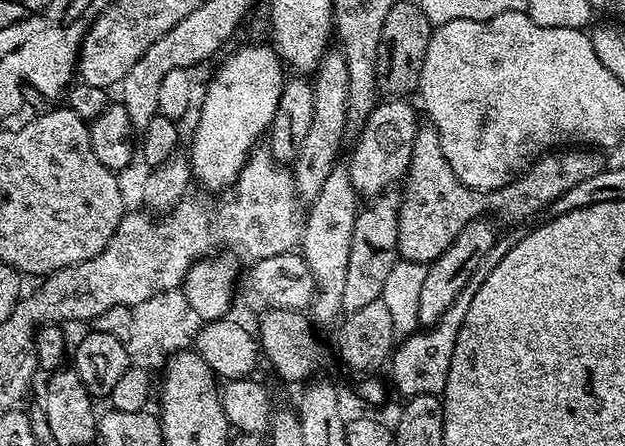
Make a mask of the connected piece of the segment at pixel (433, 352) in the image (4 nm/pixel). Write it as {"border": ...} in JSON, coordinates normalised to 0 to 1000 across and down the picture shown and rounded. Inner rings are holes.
{"border":[[[834,511],[818,513],[822,513],[818,522],[810,522],[805,531],[802,525],[792,538],[787,563],[781,563],[781,572],[774,572],[774,583],[768,587],[768,599],[755,608],[755,626],[749,626],[742,652],[730,661],[730,679],[723,679],[723,688],[717,688],[710,706],[704,706],[701,722],[680,742],[656,749],[632,780],[621,812],[621,830],[624,827],[624,845],[630,852],[632,868],[645,881],[645,892],[654,895],[686,881],[704,886],[710,877],[717,859],[717,823],[723,823],[723,787],[730,787],[730,751],[736,751],[746,729],[742,706],[749,706],[749,688],[755,688],[755,668],[762,664],[762,652],[768,652],[768,635],[774,635],[774,626],[787,617],[794,590],[800,590],[800,581],[806,581],[806,572],[813,572],[813,563],[819,563],[819,554],[826,554],[826,545],[835,534]]]}

